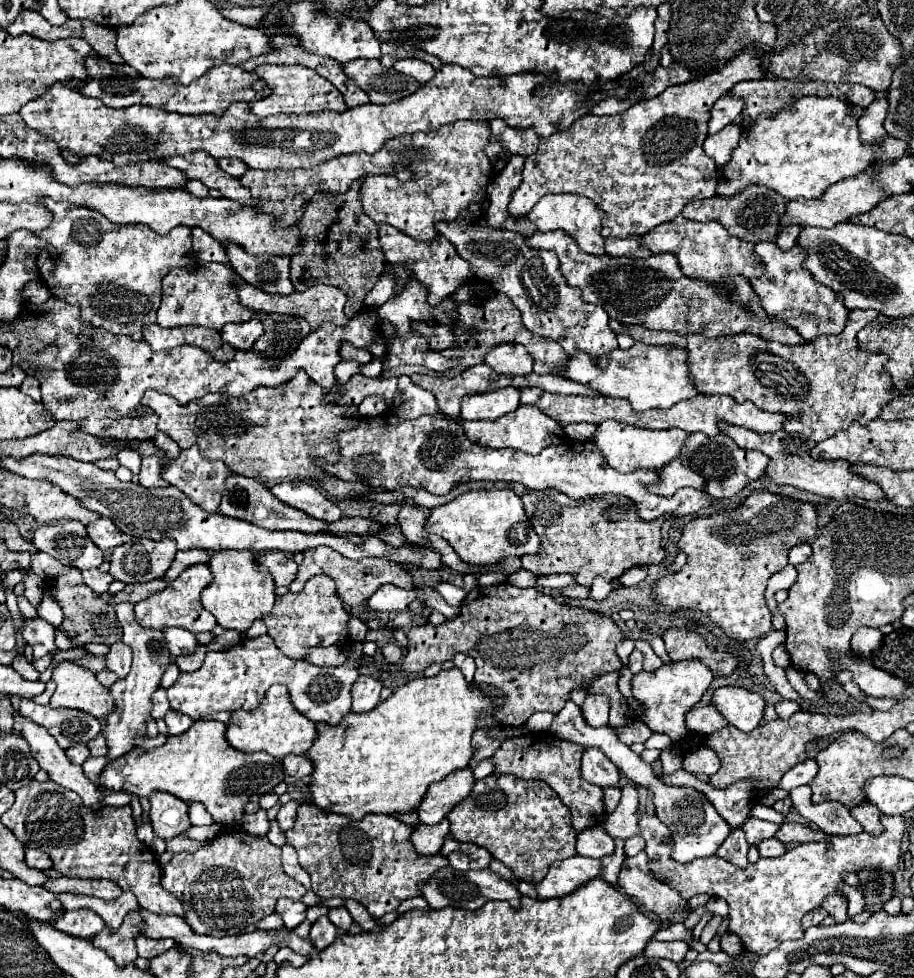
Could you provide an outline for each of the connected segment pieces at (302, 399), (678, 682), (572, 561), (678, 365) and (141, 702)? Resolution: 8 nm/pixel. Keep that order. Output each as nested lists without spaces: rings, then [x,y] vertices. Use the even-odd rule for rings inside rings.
[[[298,371],[280,387],[256,387],[240,397],[214,393],[190,405],[178,405],[176,399],[148,389],[142,397],[142,407],[158,415],[158,429],[176,441],[180,449],[188,449],[196,441],[206,459],[222,459],[234,473],[266,481],[290,479],[290,475],[300,477],[318,457],[336,463],[336,435],[362,421],[356,407],[324,403],[322,389],[304,371]]]
[[[684,659],[676,663],[664,663],[656,671],[640,671],[632,677],[632,697],[644,709],[640,717],[654,733],[666,733],[672,741],[686,737],[686,713],[702,699],[708,685],[712,683],[712,671],[700,659]]]
[[[526,491],[520,493],[520,499],[524,503],[524,511],[530,517],[530,523],[536,531],[536,535],[542,541],[540,553],[532,555],[532,563],[536,567],[528,569],[532,571],[536,577],[540,575],[552,575],[552,573],[570,573],[576,577],[576,581],[584,587],[590,587],[596,575],[602,575],[606,581],[614,581],[618,579],[624,571],[628,571],[634,565],[658,565],[664,561],[664,549],[660,547],[660,527],[666,521],[662,519],[654,519],[654,521],[644,521],[638,513],[636,513],[636,505],[624,497],[624,495],[596,495],[592,501],[588,499],[570,499],[564,493],[558,491]]]
[[[634,343],[628,351],[616,349],[610,355],[592,359],[586,353],[568,357],[568,361],[558,367],[560,375],[582,383],[604,397],[624,397],[632,403],[634,411],[646,409],[668,409],[684,399],[698,395],[694,387],[688,387],[688,353],[678,347],[652,347],[644,343]]]
[[[118,603],[116,615],[124,629],[122,641],[132,647],[134,663],[132,663],[130,675],[126,679],[118,679],[110,689],[112,697],[116,699],[116,711],[106,719],[106,729],[102,731],[108,739],[108,759],[122,757],[130,749],[134,749],[134,737],[136,737],[136,733],[144,731],[144,725],[146,725],[144,717],[150,715],[152,691],[156,691],[160,687],[160,675],[164,673],[164,665],[172,661],[172,657],[168,655],[168,647],[164,647],[162,631],[142,627],[134,615],[132,603]]]

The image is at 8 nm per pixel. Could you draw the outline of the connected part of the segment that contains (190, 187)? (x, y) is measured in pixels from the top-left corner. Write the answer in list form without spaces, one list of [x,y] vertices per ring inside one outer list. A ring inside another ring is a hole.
[[[188,181],[188,183],[186,183],[182,189],[184,189],[186,193],[190,193],[190,195],[198,197],[198,199],[208,197],[208,187],[206,187],[204,183],[200,183],[200,181]]]

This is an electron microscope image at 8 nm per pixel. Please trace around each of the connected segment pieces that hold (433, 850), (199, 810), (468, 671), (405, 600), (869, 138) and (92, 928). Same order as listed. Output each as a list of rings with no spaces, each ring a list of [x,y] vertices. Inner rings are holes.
[[[444,819],[438,825],[424,825],[420,823],[412,833],[412,843],[420,855],[436,855],[450,833],[450,821]]]
[[[200,803],[190,805],[190,821],[192,821],[192,825],[212,825],[214,823],[212,815],[208,815],[204,811],[204,807],[200,807]]]
[[[458,653],[454,657],[454,665],[462,671],[462,675],[466,677],[466,681],[472,683],[472,679],[474,679],[474,659],[468,657],[468,655],[464,655],[464,653]]]
[[[384,585],[368,599],[368,605],[374,611],[398,613],[398,611],[404,611],[416,597],[418,597],[418,587],[400,589],[396,585]]]
[[[876,99],[866,109],[866,113],[858,119],[858,129],[860,129],[860,141],[862,143],[878,145],[886,137],[886,131],[882,127],[886,111],[888,111],[888,101],[886,99]]]
[[[76,909],[76,911],[66,911],[64,915],[60,915],[60,919],[56,919],[54,927],[72,937],[90,941],[102,931],[104,921],[92,909]]]

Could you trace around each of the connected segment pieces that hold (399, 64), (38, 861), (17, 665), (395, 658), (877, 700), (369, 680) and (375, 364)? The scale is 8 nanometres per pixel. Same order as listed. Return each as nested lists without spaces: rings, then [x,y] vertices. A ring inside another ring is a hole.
[[[414,57],[396,61],[396,63],[394,63],[394,69],[396,69],[396,71],[400,71],[400,73],[404,73],[404,75],[414,77],[418,83],[426,83],[426,81],[428,81],[428,79],[432,79],[432,77],[434,77],[434,73],[436,73],[436,71],[434,71],[434,67],[432,67],[430,63],[420,61],[420,59],[414,59]]]
[[[26,847],[26,863],[28,867],[34,867],[34,869],[50,869],[52,867],[52,859],[44,853],[44,851],[38,851],[38,849],[30,849]]]
[[[16,657],[14,663],[12,663],[12,667],[14,667],[24,679],[28,679],[28,681],[38,681],[38,679],[40,679],[40,673],[34,669],[34,665],[32,665],[26,657]]]
[[[388,643],[382,647],[382,655],[388,663],[398,663],[404,657],[404,649],[398,643]]]
[[[866,695],[866,699],[864,699],[872,709],[880,709],[880,711],[888,711],[888,709],[892,709],[894,707],[894,699],[882,699],[882,697],[870,697],[870,695]]]
[[[360,675],[356,683],[352,685],[352,711],[354,713],[368,713],[380,703],[380,691],[382,681],[376,681],[374,677]]]
[[[372,359],[368,365],[362,365],[360,373],[366,375],[366,377],[380,377],[382,375],[382,363],[380,363],[380,359]]]

